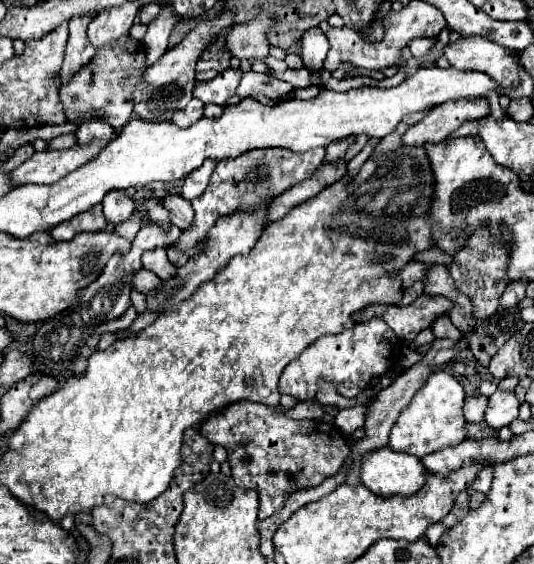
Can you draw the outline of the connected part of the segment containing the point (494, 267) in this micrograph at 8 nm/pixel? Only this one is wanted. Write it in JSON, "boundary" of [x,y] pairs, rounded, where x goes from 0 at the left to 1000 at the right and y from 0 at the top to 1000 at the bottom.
{"boundary":[[[908,406],[890,410],[890,417],[875,427],[875,434],[848,456],[841,484],[852,498],[852,509],[882,530],[890,569],[908,569],[927,555],[931,537],[953,502],[946,477],[949,477],[949,441],[923,438],[916,427],[916,413]]]}

